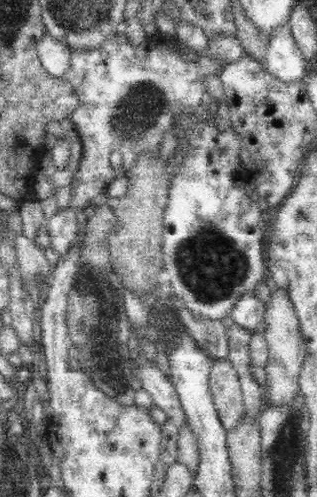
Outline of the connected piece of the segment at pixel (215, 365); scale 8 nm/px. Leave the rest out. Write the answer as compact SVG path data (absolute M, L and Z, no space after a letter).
M227 356L213 358L207 377L207 388L224 434L232 432L242 422L243 395L238 370Z

